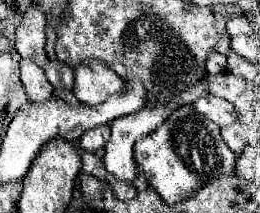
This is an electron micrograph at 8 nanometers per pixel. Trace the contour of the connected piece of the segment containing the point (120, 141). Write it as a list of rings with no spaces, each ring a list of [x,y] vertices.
[[[145,107],[137,113],[119,117],[111,123],[111,139],[105,145],[103,167],[109,177],[133,183],[137,177],[137,167],[133,161],[133,145],[137,139],[149,135],[173,113],[167,107]]]

